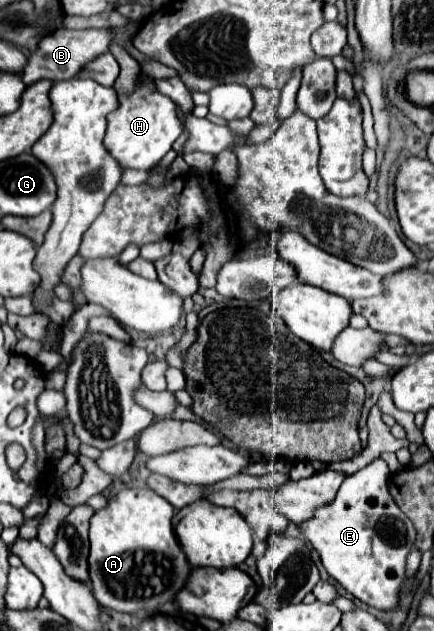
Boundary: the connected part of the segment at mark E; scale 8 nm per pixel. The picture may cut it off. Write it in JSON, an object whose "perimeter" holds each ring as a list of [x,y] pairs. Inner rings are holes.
{"perimeter":[[[383,458],[345,478],[337,498],[317,508],[315,518],[301,524],[305,540],[319,552],[329,576],[333,576],[351,596],[377,608],[397,610],[399,594],[405,590],[407,554],[415,542],[413,522],[399,510],[389,494],[389,468]]]}

